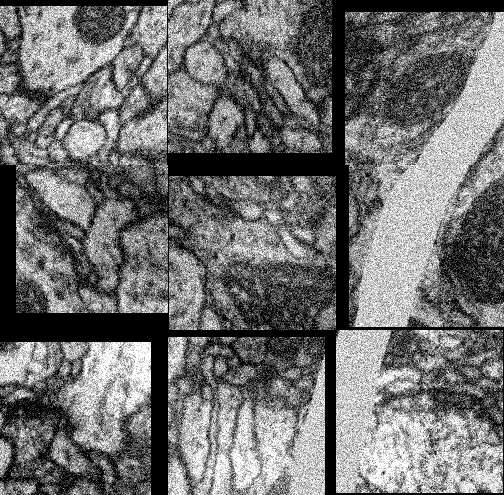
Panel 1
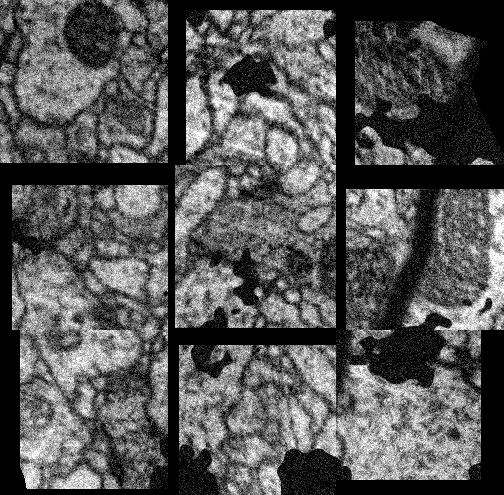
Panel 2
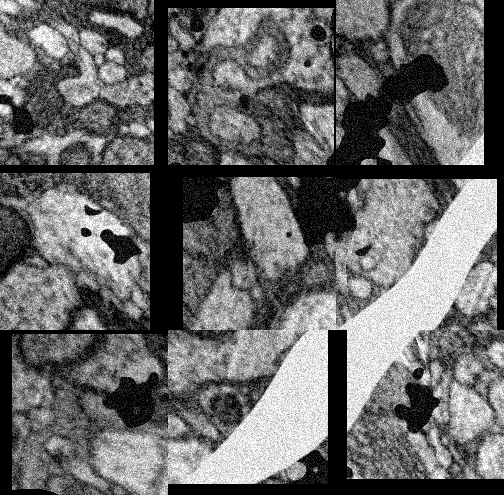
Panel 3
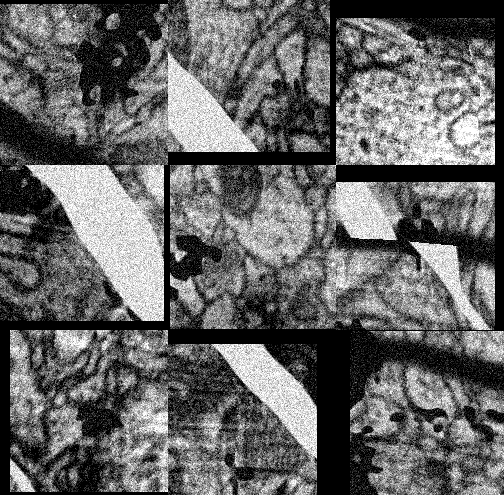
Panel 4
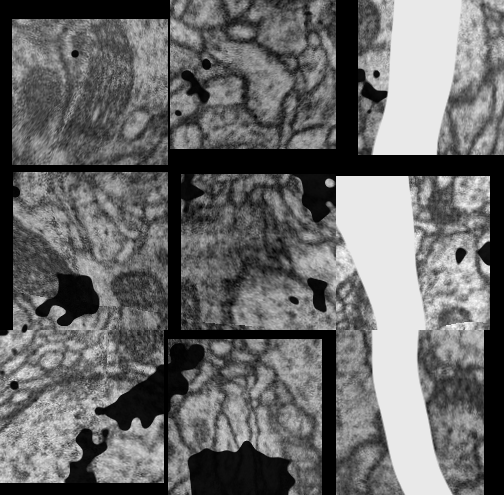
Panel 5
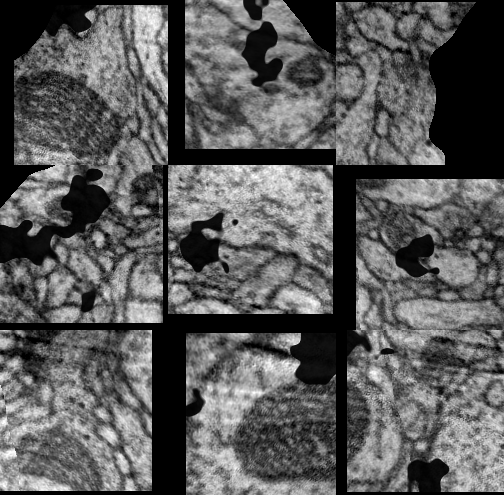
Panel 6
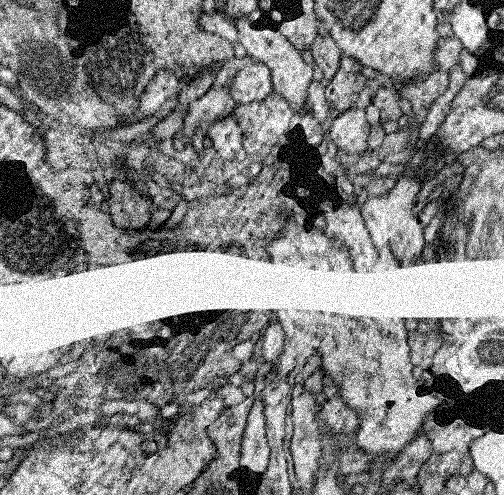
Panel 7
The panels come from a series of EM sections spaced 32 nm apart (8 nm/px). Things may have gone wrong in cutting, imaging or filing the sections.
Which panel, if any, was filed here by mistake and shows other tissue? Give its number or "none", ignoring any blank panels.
3

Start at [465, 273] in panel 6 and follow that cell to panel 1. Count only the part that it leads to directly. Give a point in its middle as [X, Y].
[84, 139]

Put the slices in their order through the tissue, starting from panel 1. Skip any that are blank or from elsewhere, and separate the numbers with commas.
1, 7, 5, 2, 4, 6

